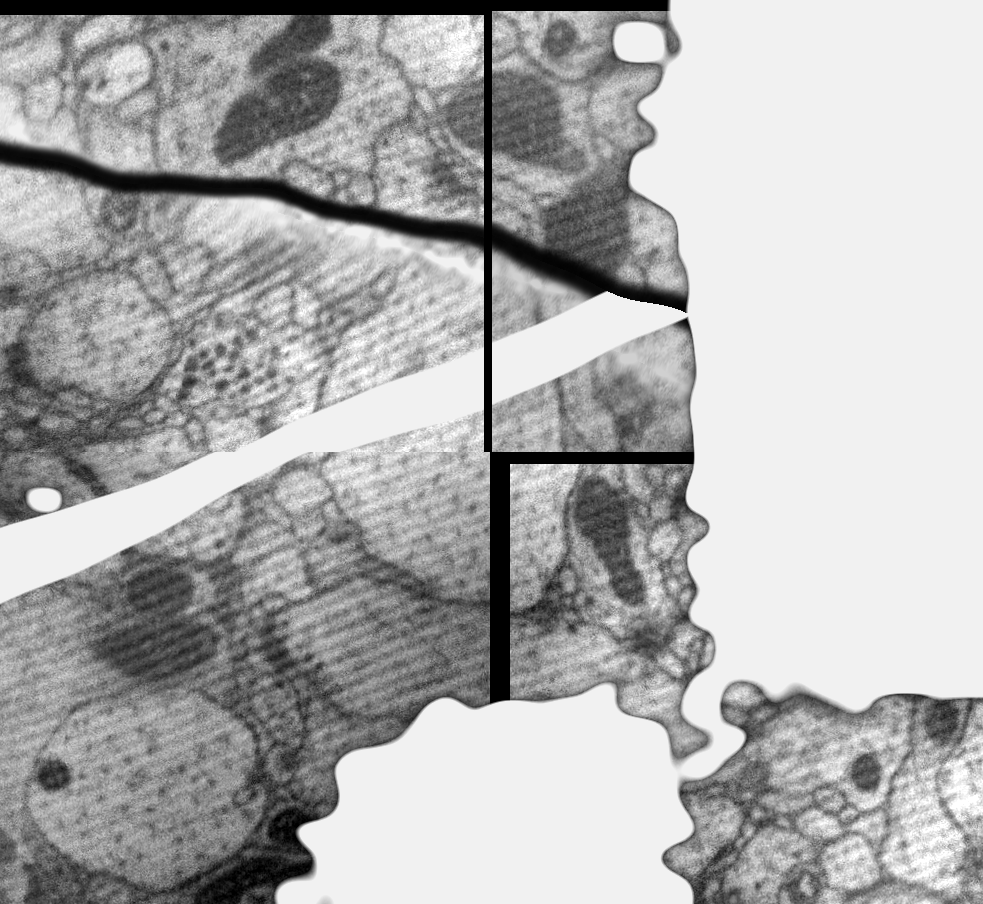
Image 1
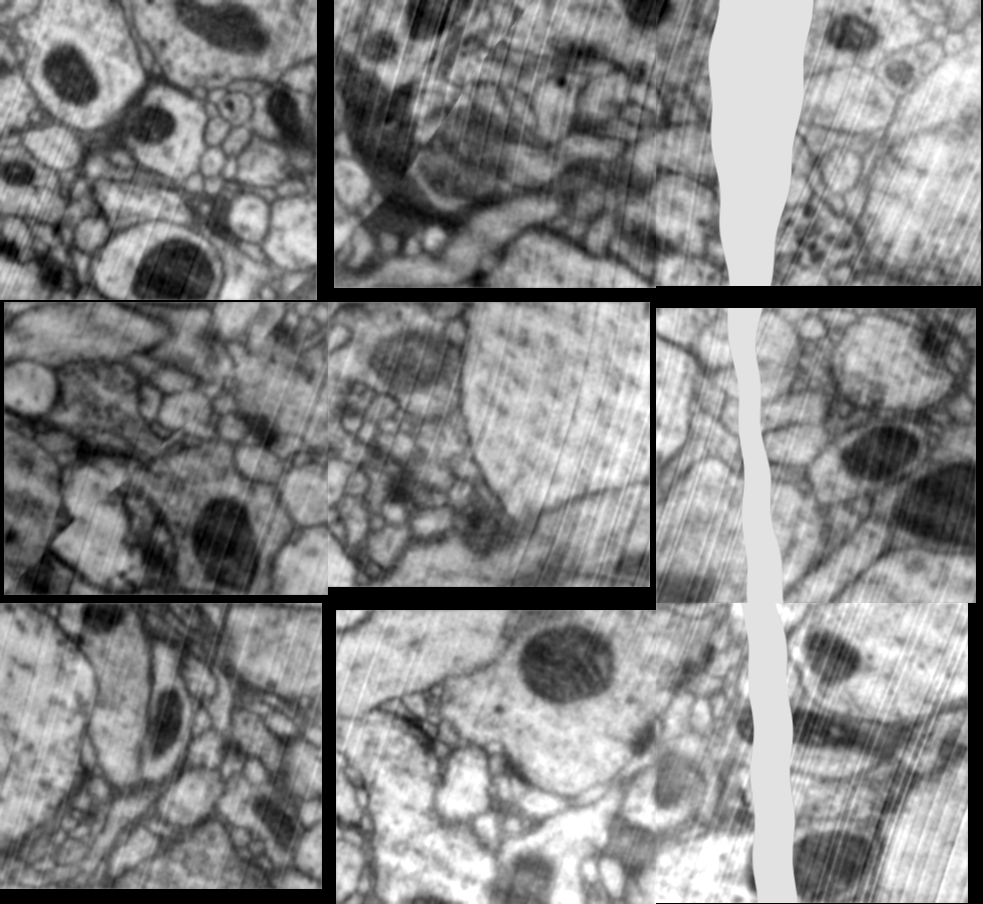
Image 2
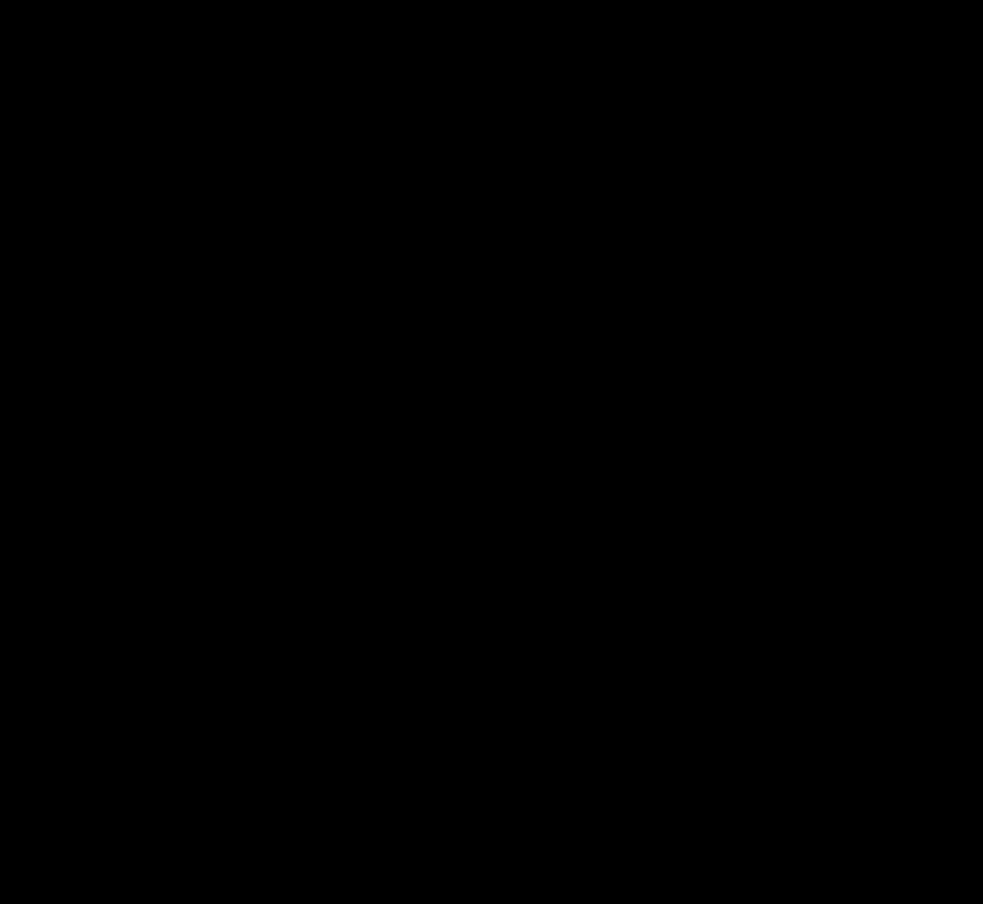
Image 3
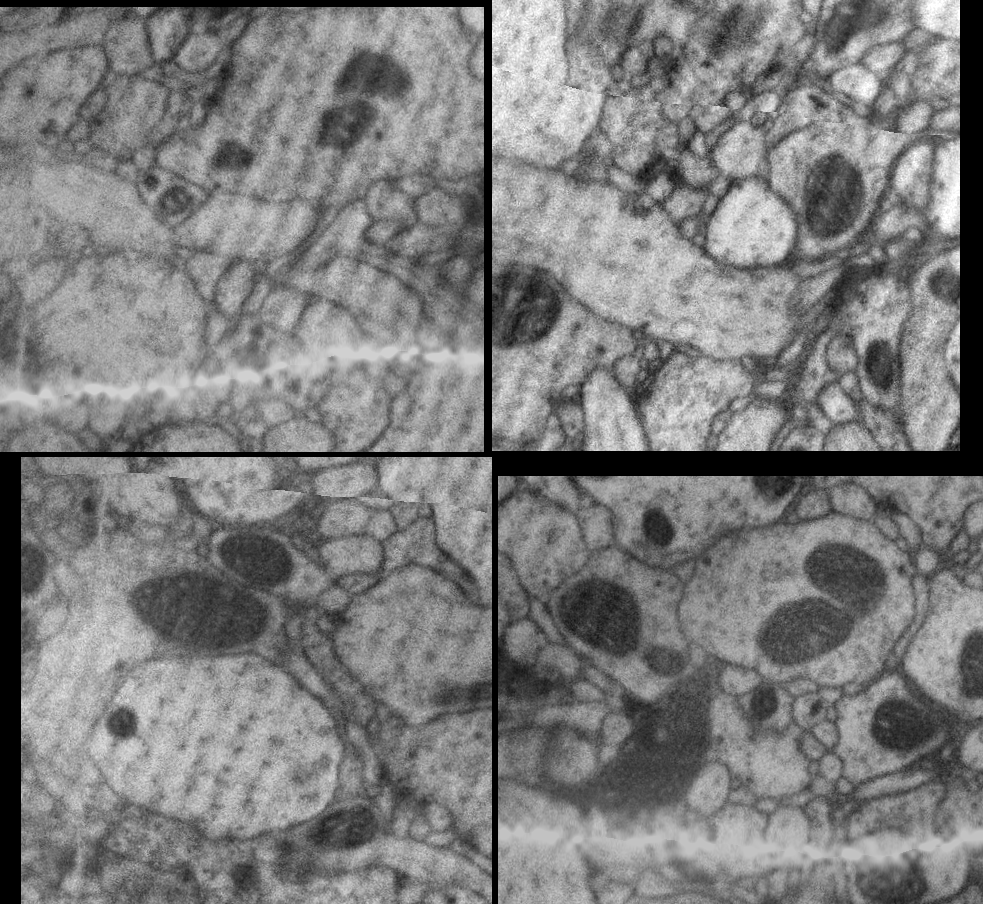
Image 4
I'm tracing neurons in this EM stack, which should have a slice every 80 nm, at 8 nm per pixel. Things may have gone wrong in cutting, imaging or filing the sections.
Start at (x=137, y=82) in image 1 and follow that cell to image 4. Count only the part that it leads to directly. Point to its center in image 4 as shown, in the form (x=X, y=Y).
(x=199, y=52)

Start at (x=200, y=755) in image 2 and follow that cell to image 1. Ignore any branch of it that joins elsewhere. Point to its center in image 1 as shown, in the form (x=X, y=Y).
(x=823, y=826)

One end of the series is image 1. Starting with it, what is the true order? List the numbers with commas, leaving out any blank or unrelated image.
1, 4, 2

